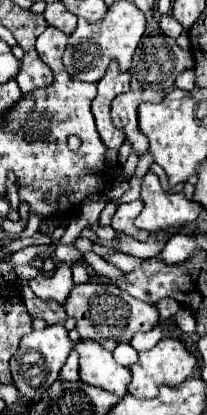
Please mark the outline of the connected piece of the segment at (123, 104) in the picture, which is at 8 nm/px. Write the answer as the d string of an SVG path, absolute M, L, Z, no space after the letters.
M144 88L144 90L130 90L126 94L120 94L112 102L112 108L110 108L112 122L118 130L126 134L126 140L130 142L132 152L136 152L138 156L144 156L148 150L148 138L144 138L144 134L138 128L138 106L142 102L160 102L162 98L164 98L164 92Z

